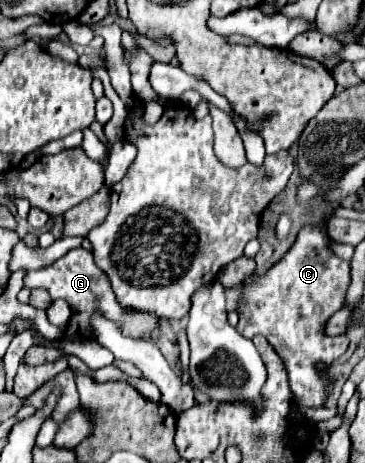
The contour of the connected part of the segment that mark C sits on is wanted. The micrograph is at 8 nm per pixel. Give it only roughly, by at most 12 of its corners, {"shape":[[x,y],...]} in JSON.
{"shape":[[304,227],[268,273],[244,283],[236,329],[264,335],[298,405],[318,407],[348,337],[348,261]]}

